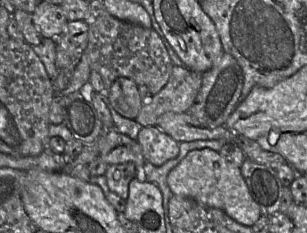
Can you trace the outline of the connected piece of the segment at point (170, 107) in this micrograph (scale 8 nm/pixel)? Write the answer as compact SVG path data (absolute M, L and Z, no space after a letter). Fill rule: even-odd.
M174 65L167 84L158 93L153 95L149 103L143 105L135 121L143 127L155 126L157 119L167 112L190 112L190 109L200 92L201 85L202 73L190 70L185 66Z

